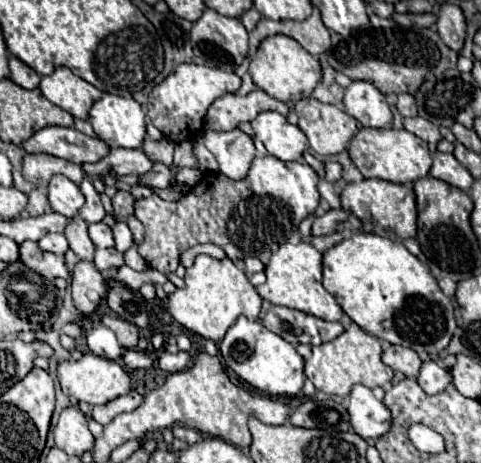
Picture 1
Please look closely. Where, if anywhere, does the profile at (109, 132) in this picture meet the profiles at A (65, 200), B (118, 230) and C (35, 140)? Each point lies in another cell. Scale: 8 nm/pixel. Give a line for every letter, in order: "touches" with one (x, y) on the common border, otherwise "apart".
A: apart
B: apart
C: touches (104, 141)

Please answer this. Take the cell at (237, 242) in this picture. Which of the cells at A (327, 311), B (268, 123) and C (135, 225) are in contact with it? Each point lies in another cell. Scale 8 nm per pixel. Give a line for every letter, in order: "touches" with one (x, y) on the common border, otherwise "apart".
A: touches (280, 244)
B: touches (283, 160)
C: touches (143, 227)

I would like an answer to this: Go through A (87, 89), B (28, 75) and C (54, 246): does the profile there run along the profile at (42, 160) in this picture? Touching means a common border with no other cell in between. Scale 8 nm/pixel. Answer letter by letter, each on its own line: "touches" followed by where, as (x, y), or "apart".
A: apart
B: apart
C: apart

